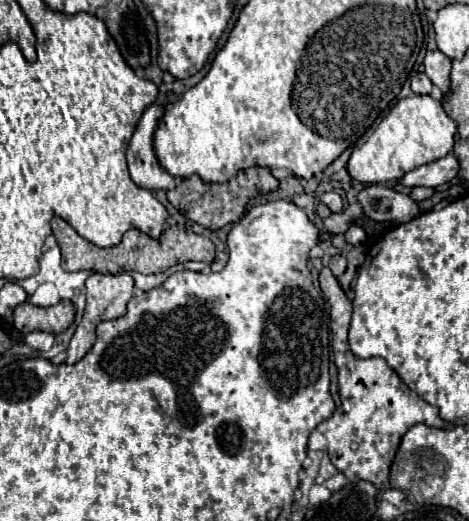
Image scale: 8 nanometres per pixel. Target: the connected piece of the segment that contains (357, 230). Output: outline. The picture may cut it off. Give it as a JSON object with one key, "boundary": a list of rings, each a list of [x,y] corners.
{"boundary":[[[351,225],[351,227],[345,231],[345,241],[347,241],[349,245],[361,245],[361,243],[365,241],[365,237],[367,237],[367,233],[365,233],[365,229],[363,229],[361,225]]]}

